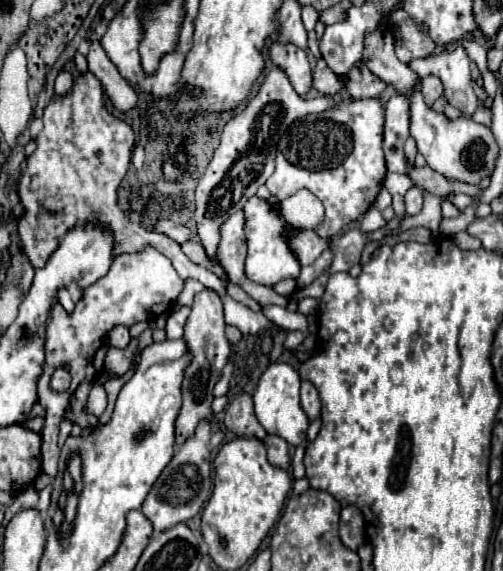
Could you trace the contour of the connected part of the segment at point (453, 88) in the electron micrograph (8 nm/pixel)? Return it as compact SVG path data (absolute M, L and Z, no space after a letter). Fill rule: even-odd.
M462 48L450 54L438 54L432 58L434 66L438 68L438 78L444 86L444 98L454 108L462 110L466 116L472 116L478 108L478 96L472 88L470 76L470 60Z

